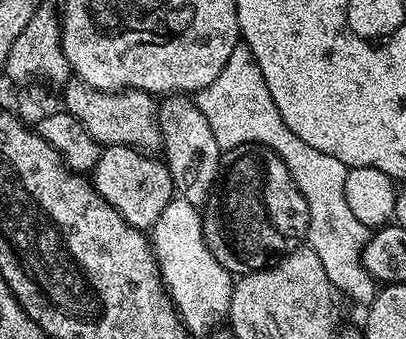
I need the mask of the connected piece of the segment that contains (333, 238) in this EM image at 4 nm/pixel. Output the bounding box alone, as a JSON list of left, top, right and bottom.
[194,44,378,304]

